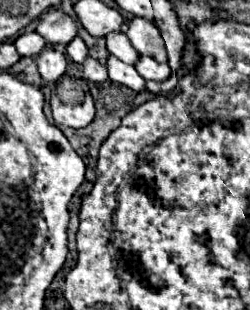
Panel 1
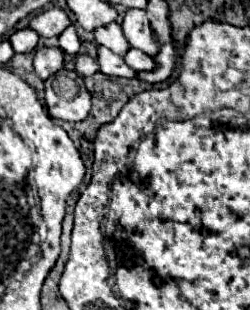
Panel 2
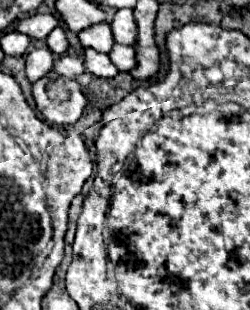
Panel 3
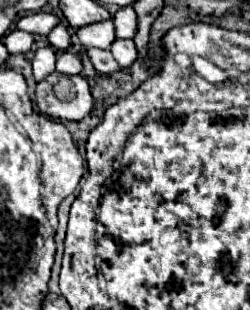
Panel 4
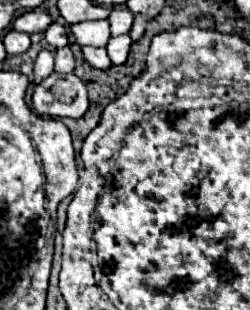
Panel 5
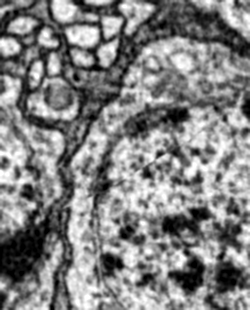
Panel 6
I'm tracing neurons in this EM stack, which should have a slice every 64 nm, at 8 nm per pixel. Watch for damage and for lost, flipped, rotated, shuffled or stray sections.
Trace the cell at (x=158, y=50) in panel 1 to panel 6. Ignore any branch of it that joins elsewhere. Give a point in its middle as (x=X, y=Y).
(x=112, y=24)

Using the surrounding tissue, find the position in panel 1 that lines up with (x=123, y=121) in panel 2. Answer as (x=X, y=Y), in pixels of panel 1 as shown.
(x=126, y=126)

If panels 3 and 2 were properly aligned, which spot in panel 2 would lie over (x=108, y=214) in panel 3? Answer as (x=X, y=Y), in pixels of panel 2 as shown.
(x=101, y=216)

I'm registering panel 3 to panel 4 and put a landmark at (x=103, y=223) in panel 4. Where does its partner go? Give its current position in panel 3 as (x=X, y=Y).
(x=110, y=221)

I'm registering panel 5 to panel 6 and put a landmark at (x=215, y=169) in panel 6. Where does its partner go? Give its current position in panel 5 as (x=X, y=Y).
(x=209, y=173)

